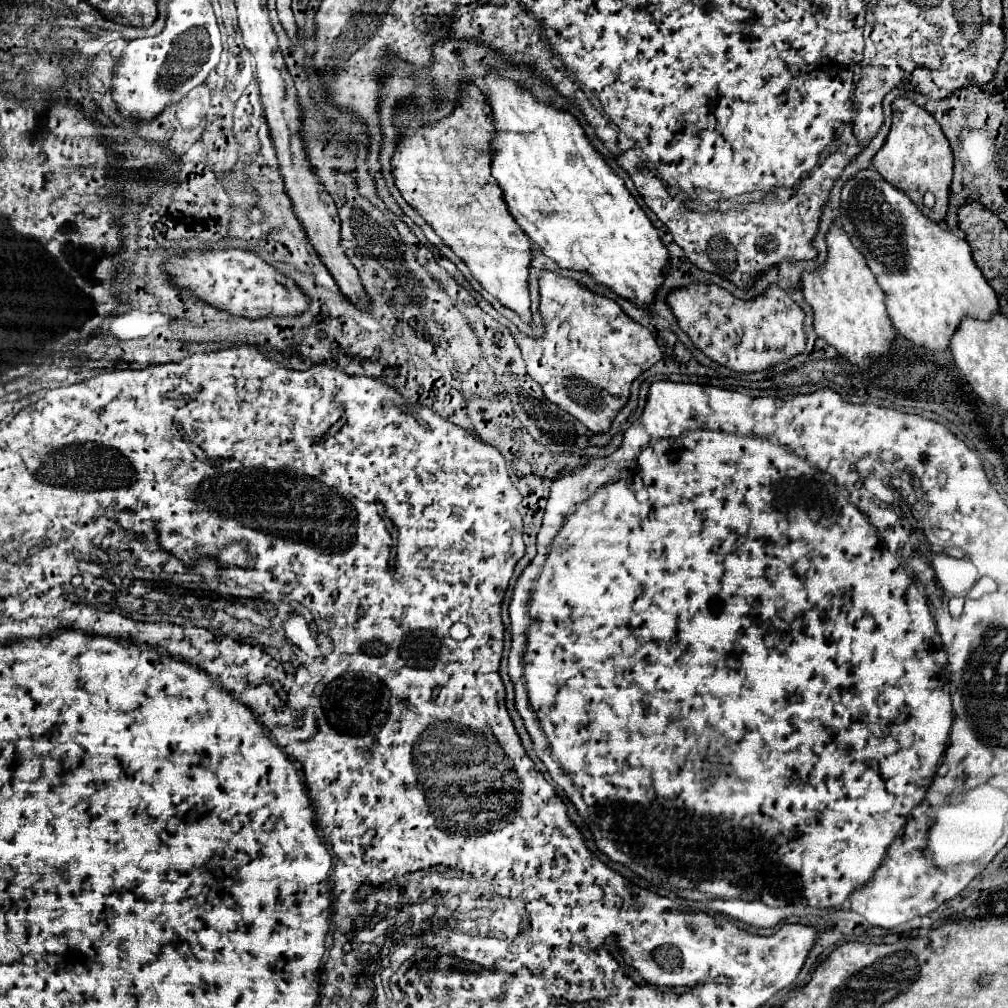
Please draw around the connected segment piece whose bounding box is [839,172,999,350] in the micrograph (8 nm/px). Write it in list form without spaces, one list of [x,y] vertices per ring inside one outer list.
[[[859,172],[845,182],[841,190],[839,222],[849,234],[853,246],[865,256],[867,266],[885,292],[885,306],[895,330],[913,344],[929,350],[945,350],[949,348],[949,340],[963,316],[971,314],[973,318],[987,320],[991,314],[995,314],[995,310],[999,310],[997,296],[975,266],[965,236],[961,236],[959,230],[949,230],[943,222],[927,218],[905,192],[883,180],[883,176]]]

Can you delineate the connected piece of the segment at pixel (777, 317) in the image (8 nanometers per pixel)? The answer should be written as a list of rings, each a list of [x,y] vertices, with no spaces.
[[[695,282],[671,290],[665,302],[673,310],[679,328],[691,338],[691,342],[705,356],[733,372],[767,370],[803,352],[805,348],[805,312],[777,284],[771,284],[763,296],[741,300],[717,284]]]

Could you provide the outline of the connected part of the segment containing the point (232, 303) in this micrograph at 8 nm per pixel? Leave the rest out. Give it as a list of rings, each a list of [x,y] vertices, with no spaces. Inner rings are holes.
[[[245,250],[191,252],[183,258],[171,258],[165,264],[165,270],[181,288],[191,290],[197,298],[207,300],[211,306],[227,310],[235,316],[263,318],[269,314],[285,316],[301,314],[307,310],[307,298],[291,278],[281,276],[273,266]]]

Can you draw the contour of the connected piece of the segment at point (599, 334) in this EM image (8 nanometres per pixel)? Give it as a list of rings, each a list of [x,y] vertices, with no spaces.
[[[541,270],[539,296],[541,302],[549,302],[549,332],[533,338],[533,352],[521,352],[527,364],[527,372],[537,384],[541,384],[545,396],[553,404],[575,416],[591,432],[607,432],[615,414],[627,404],[631,382],[643,370],[649,370],[655,362],[659,362],[663,352],[651,332],[631,320],[615,300],[591,292],[587,286],[575,282],[573,278],[563,278],[551,270]]]

